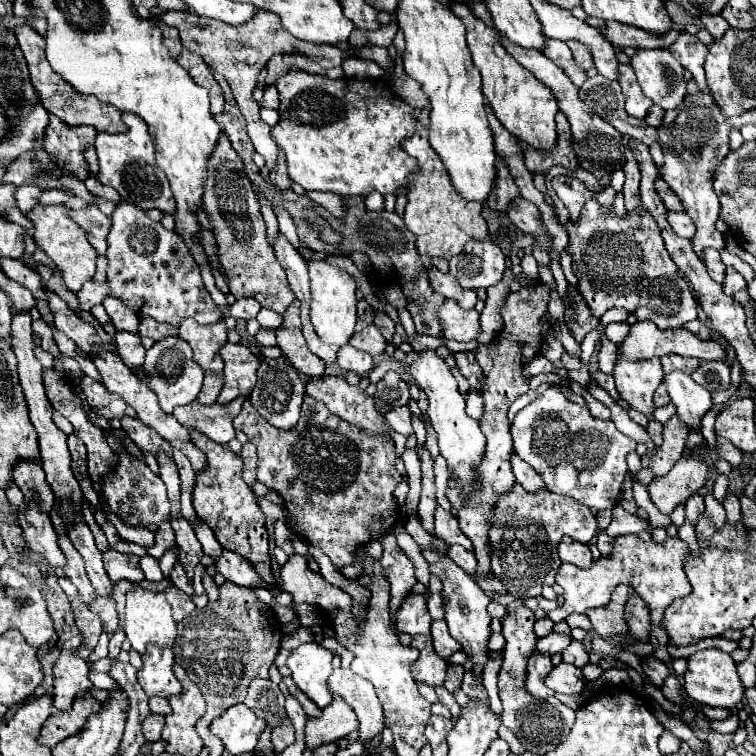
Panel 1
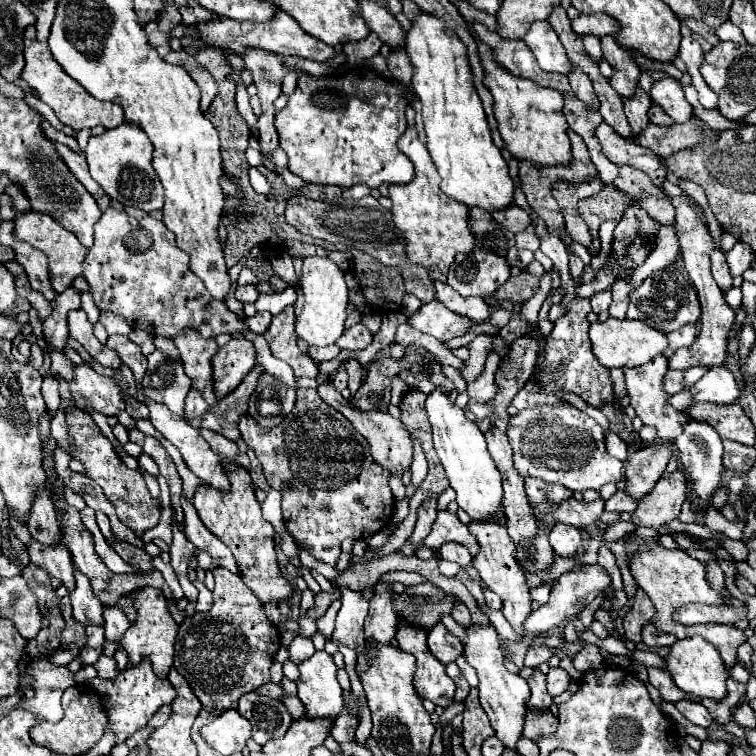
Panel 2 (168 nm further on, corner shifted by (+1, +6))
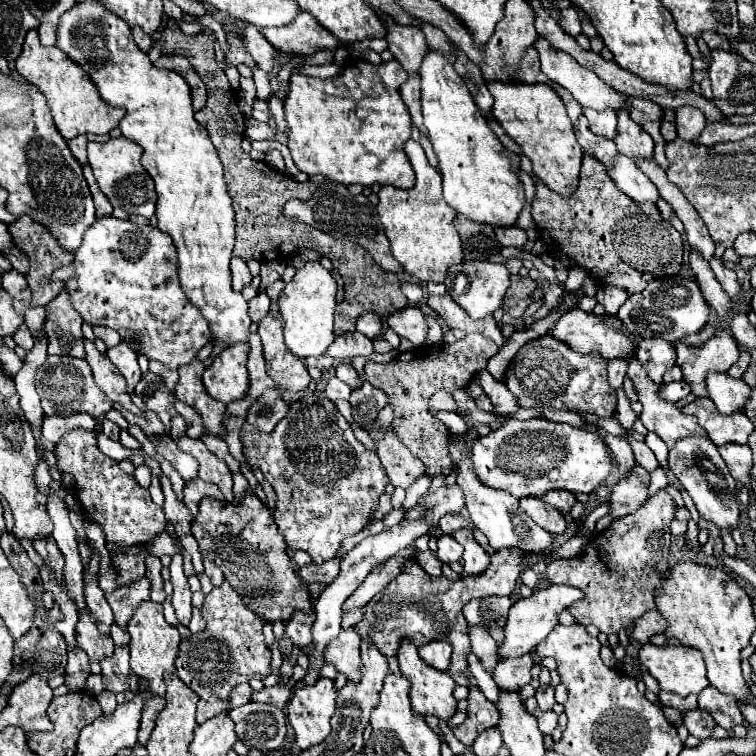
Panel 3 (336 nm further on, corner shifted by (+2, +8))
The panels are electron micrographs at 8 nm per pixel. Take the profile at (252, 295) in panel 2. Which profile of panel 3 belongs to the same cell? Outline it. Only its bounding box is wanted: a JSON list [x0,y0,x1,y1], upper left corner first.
[230,258,252,292]

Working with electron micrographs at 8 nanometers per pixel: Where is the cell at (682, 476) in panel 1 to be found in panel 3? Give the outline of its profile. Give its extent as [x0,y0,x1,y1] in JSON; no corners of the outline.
[546,490,674,636]

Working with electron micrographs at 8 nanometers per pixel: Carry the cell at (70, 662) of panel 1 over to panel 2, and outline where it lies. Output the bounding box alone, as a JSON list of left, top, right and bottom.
[23,658,75,722]

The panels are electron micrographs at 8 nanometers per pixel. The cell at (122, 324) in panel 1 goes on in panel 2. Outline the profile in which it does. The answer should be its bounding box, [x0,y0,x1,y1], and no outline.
[99,312,131,336]

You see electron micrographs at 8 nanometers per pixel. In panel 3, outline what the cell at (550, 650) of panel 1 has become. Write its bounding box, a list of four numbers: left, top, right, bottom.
[494,656,534,690]

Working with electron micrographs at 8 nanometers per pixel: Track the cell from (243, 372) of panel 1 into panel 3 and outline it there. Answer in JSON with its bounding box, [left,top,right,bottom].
[204,344,248,404]

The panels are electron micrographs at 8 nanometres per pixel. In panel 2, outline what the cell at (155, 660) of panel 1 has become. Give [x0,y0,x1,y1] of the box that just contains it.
[89,660,177,742]

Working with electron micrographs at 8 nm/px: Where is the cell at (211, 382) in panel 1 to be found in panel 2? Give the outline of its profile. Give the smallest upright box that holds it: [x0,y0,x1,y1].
[185,390,209,428]

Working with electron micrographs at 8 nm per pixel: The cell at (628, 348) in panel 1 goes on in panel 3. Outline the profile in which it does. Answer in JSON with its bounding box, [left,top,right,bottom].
[548,308,636,360]

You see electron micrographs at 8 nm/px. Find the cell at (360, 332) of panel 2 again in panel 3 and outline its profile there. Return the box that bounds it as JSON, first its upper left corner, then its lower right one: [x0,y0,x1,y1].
[326,332,374,362]

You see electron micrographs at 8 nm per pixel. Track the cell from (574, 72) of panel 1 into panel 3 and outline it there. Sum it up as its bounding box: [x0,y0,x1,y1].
[584,110,616,140]

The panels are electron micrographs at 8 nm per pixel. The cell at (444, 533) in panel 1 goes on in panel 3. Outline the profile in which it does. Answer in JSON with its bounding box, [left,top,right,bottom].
[452,530,490,576]

